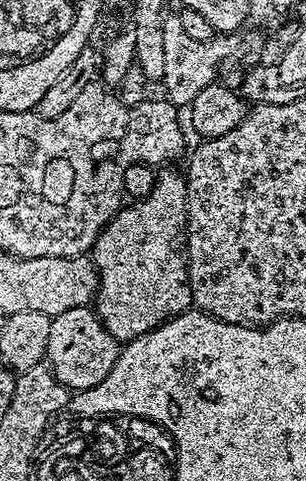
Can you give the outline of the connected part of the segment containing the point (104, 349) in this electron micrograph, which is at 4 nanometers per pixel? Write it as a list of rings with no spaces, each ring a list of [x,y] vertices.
[[[89,305],[71,307],[71,311],[63,311],[63,315],[51,320],[45,361],[52,369],[55,379],[59,379],[59,383],[71,391],[90,389],[95,387],[95,383],[103,383],[111,367],[115,367],[118,352],[119,342],[111,335],[111,331],[107,331],[107,327],[103,327],[101,318]]]

